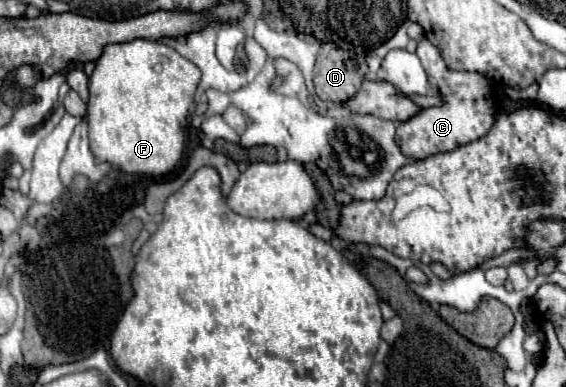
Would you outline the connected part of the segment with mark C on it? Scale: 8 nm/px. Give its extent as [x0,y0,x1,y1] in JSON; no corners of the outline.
[395,39,497,159]

